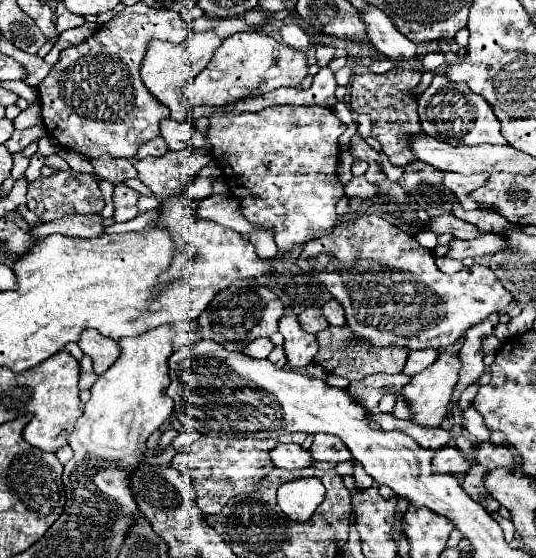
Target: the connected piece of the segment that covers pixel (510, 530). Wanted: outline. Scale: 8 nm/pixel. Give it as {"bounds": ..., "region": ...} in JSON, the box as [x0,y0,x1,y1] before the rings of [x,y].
{"bounds":[492,512,515,542],"region":[[[497,512],[492,514],[492,517],[500,524],[503,532],[504,537],[507,542],[512,541],[515,538],[515,527],[511,520],[502,518]]]}

